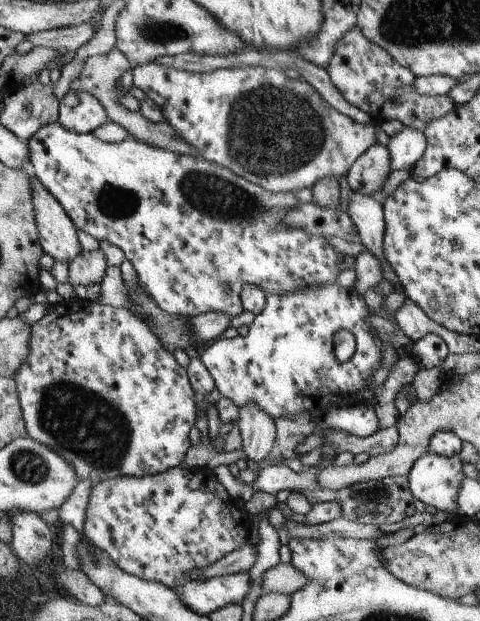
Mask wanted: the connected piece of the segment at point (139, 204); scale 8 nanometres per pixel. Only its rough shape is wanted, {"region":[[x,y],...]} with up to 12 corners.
{"region":[[57,120],[27,140],[75,228],[163,313],[335,282],[323,237],[199,157]]}

